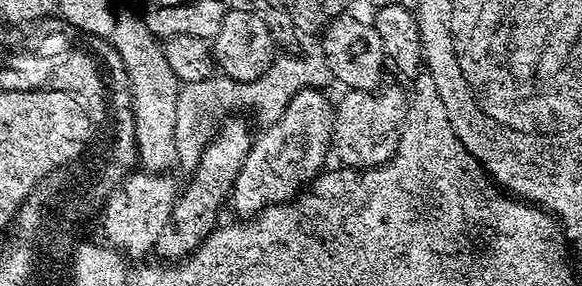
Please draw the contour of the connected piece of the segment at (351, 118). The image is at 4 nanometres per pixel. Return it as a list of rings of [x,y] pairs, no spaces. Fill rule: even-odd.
[[[387,85],[385,88],[379,89],[377,92],[371,90],[346,90],[343,93],[343,98],[336,102],[334,107],[334,132],[333,132],[333,143],[332,150],[333,153],[338,153],[338,158],[343,167],[353,168],[356,170],[373,170],[376,166],[384,166],[389,162],[390,157],[392,157],[398,150],[398,145],[400,144],[400,136],[404,132],[404,124],[406,123],[406,117],[408,116],[408,94],[405,94],[398,86]]]

